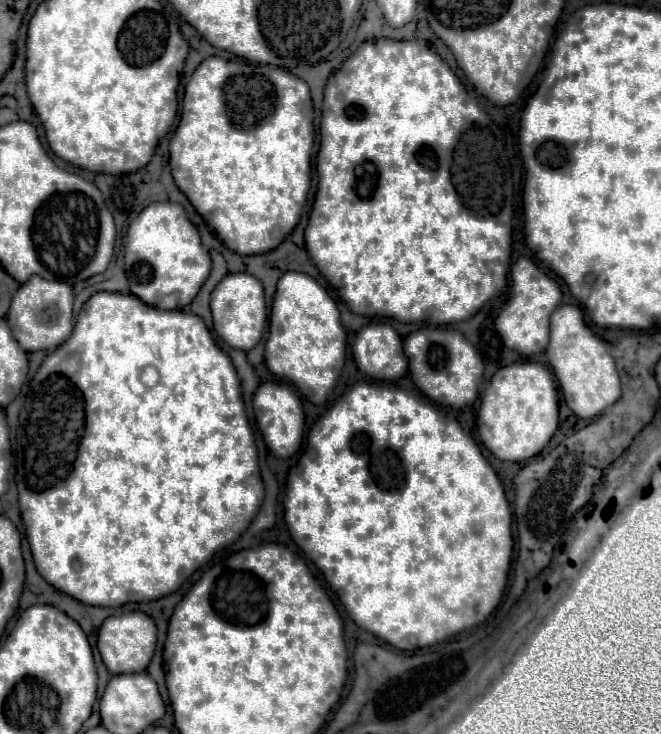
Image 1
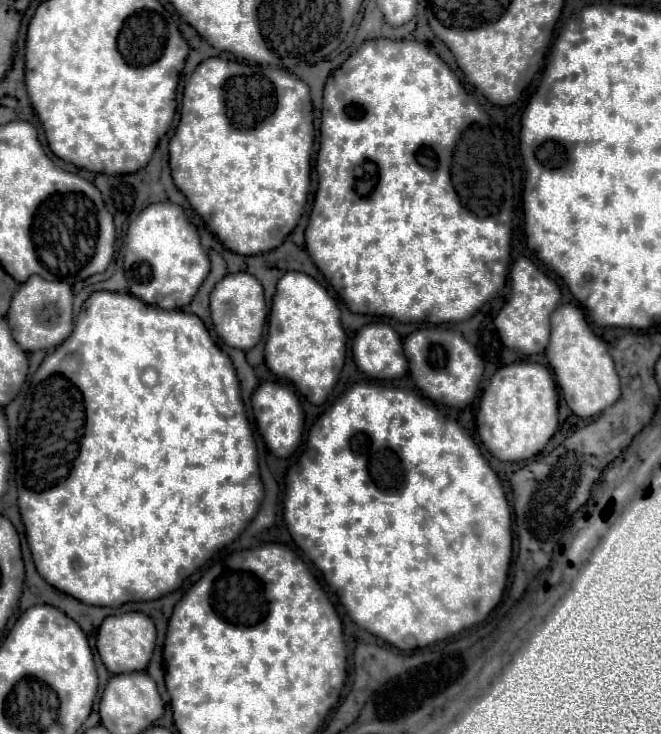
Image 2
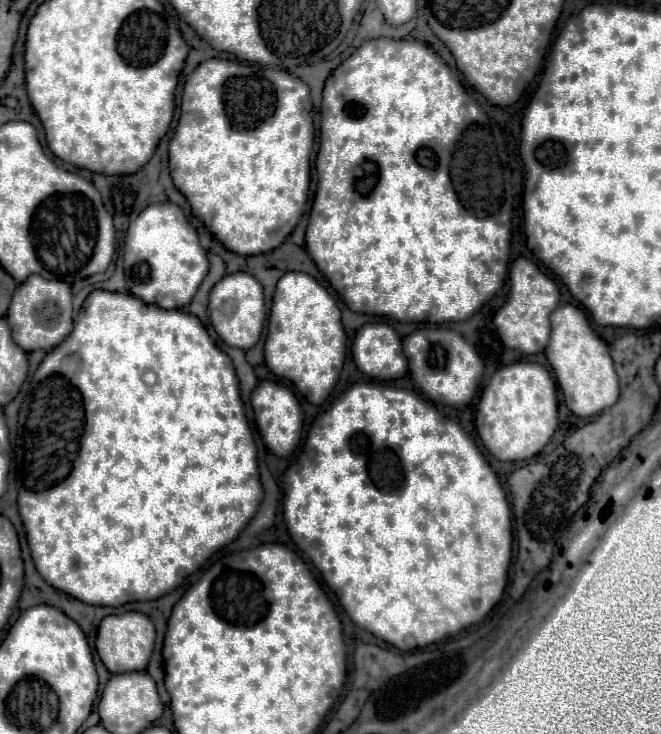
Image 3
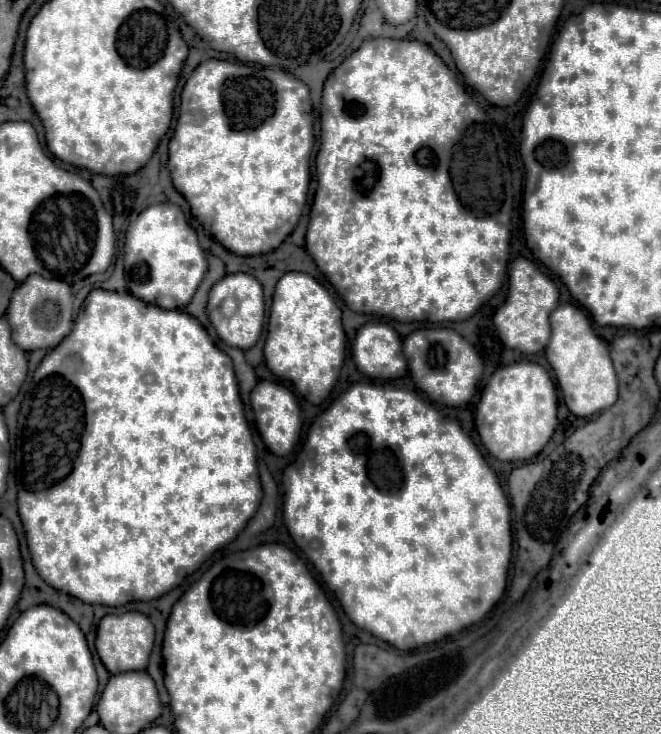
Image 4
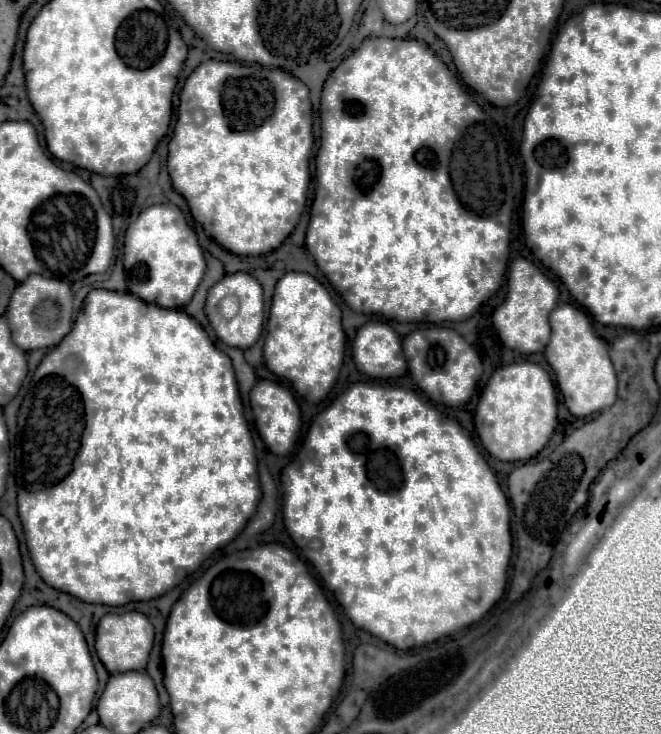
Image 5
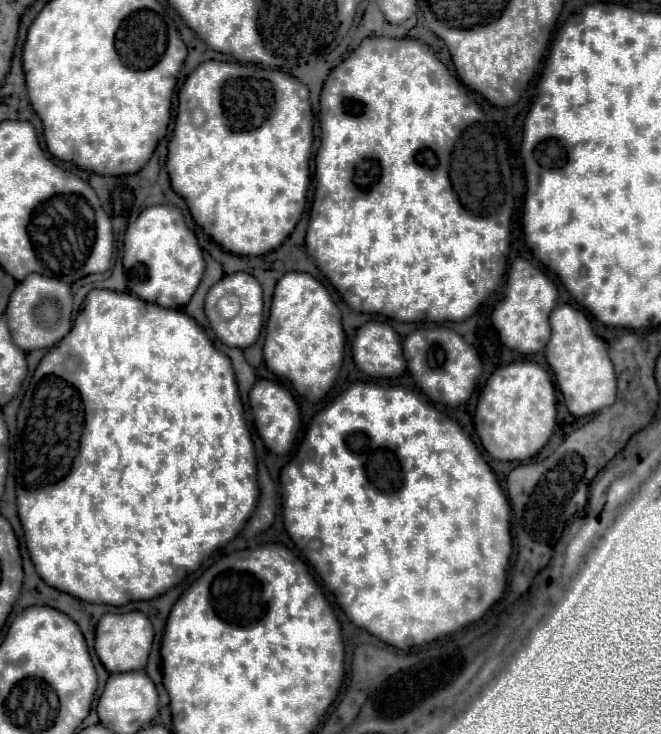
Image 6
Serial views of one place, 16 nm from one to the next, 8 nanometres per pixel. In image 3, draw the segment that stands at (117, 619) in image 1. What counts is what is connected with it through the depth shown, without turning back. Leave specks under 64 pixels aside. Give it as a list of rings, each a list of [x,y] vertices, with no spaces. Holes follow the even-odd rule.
[[[142,612],[110,614],[110,616],[102,618],[102,622],[98,626],[96,650],[98,650],[98,656],[100,656],[100,660],[104,662],[104,666],[108,668],[110,674],[146,670],[148,658],[150,658],[152,648],[154,648],[154,638],[156,638],[154,624]]]

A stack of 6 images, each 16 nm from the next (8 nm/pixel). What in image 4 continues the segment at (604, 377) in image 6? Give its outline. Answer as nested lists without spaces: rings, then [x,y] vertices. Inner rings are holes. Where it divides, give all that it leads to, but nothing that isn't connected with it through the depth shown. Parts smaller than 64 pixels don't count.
[[[562,304],[550,314],[550,324],[552,338],[546,346],[546,358],[556,374],[568,410],[574,416],[586,418],[612,406],[618,398],[618,378],[608,354],[608,344],[594,334],[586,314],[572,304]]]

